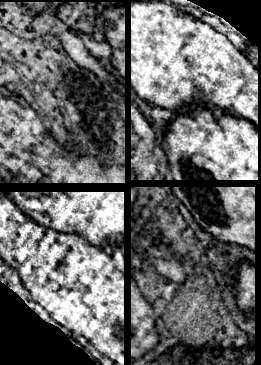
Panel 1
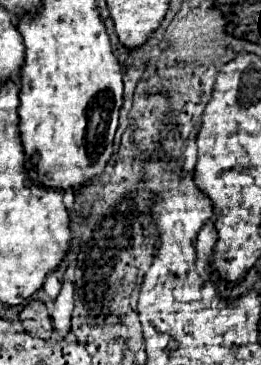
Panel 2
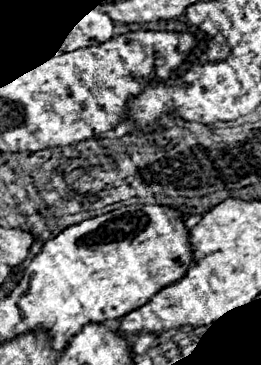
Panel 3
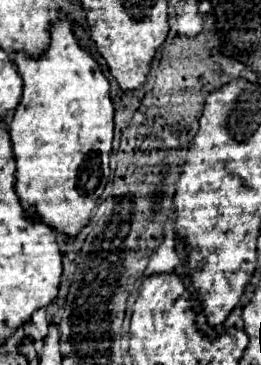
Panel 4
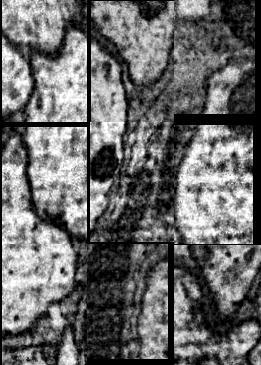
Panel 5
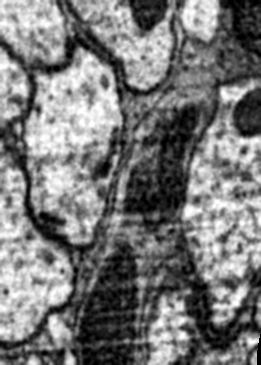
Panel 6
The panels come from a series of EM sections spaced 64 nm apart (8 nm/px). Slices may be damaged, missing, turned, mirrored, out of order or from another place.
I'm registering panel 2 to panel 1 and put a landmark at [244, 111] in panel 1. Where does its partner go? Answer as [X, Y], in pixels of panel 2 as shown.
[12, 125]

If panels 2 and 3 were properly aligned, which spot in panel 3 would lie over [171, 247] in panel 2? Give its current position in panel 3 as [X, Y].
[176, 114]

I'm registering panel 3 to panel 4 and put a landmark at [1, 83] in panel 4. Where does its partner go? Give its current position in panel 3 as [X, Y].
[95, 341]

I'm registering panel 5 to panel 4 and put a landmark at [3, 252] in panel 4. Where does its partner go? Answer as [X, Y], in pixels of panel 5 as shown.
[17, 242]

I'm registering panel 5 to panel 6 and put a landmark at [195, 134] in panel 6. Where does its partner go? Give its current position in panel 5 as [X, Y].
[187, 137]

